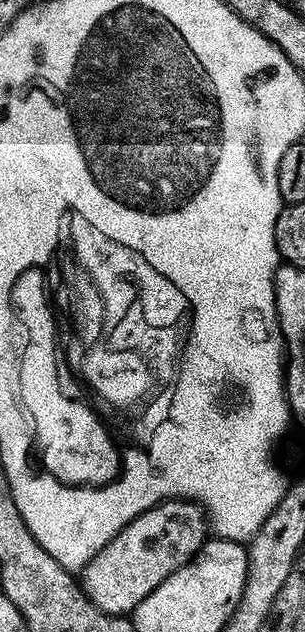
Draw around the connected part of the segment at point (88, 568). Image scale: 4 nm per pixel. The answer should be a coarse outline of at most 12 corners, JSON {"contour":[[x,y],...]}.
{"contour":[[161,501],[80,570],[100,611],[130,615],[208,540],[205,509]]}

